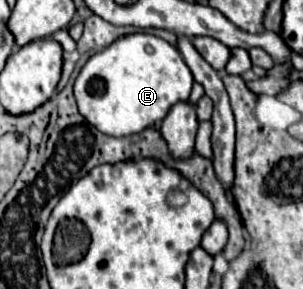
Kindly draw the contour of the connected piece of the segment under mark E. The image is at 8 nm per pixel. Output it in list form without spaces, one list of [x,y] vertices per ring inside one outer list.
[[[132,33],[88,59],[74,83],[74,97],[90,125],[112,137],[126,137],[160,123],[174,103],[188,101],[192,85],[192,73],[176,47],[150,33]]]

